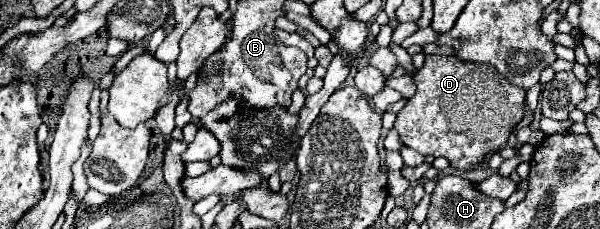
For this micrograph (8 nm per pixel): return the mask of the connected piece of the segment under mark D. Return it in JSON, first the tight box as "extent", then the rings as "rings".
{"extent":[394,56,526,170],"rings":[[[426,56],[424,66],[412,76],[416,94],[400,110],[394,128],[400,134],[404,146],[420,152],[422,156],[442,156],[456,170],[478,168],[488,154],[502,150],[514,130],[514,126],[526,114],[526,90],[510,84],[492,64],[464,62],[454,56]]]}

